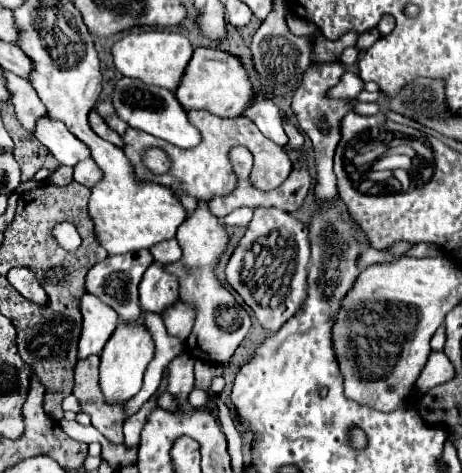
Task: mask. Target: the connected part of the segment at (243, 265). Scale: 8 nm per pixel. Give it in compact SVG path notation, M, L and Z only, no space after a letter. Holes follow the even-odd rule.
M257 208L251 224L247 226L245 238L239 242L239 246L233 250L233 254L227 262L225 276L227 276L227 282L231 284L231 288L253 310L253 314L257 316L261 326L265 326L267 332L275 332L275 328L279 328L279 324L283 324L283 320L289 320L295 314L295 308L299 308L299 304L303 304L303 296L307 290L307 264L309 264L307 226L303 222L299 222L297 218L293 218L291 214L279 212L277 208ZM271 230L277 230L275 240L263 240L265 236L269 236Z

